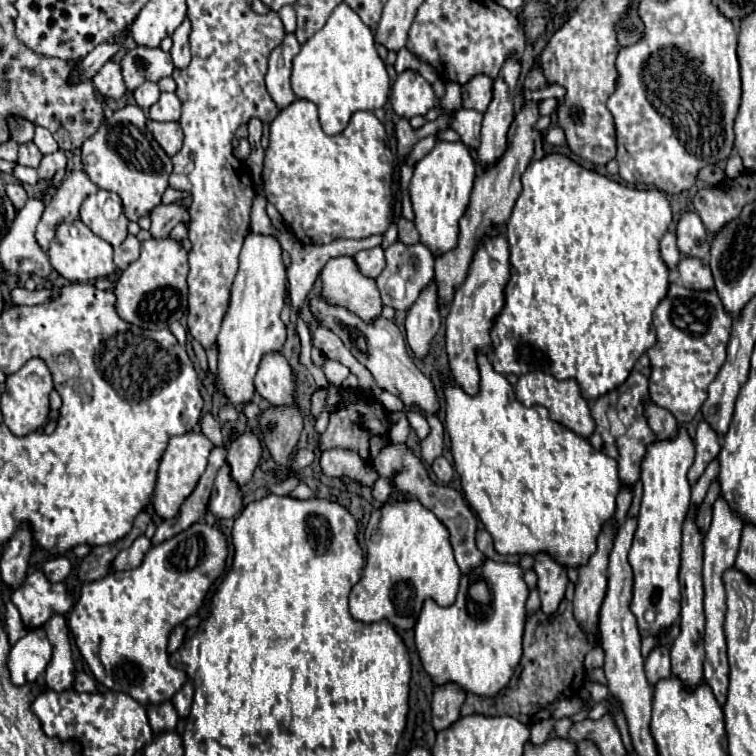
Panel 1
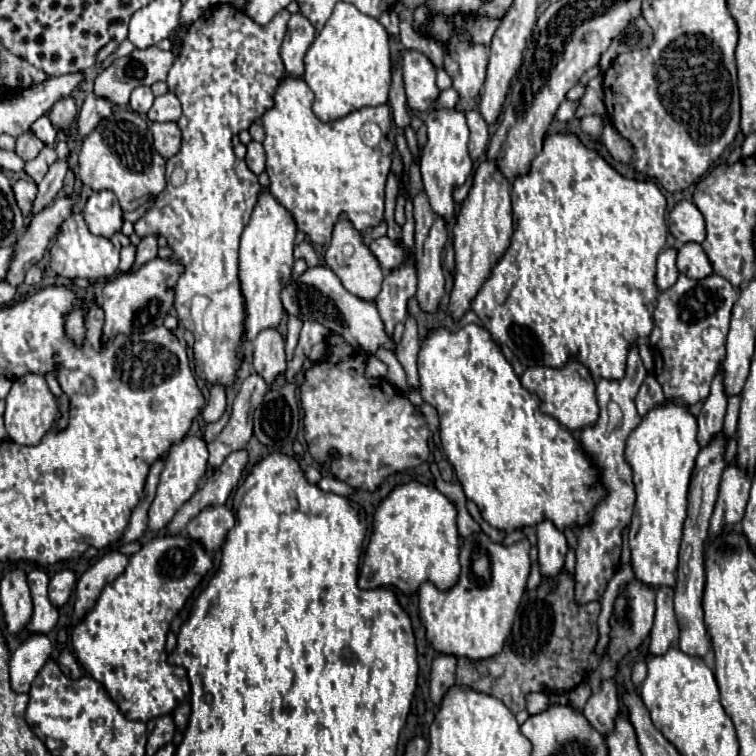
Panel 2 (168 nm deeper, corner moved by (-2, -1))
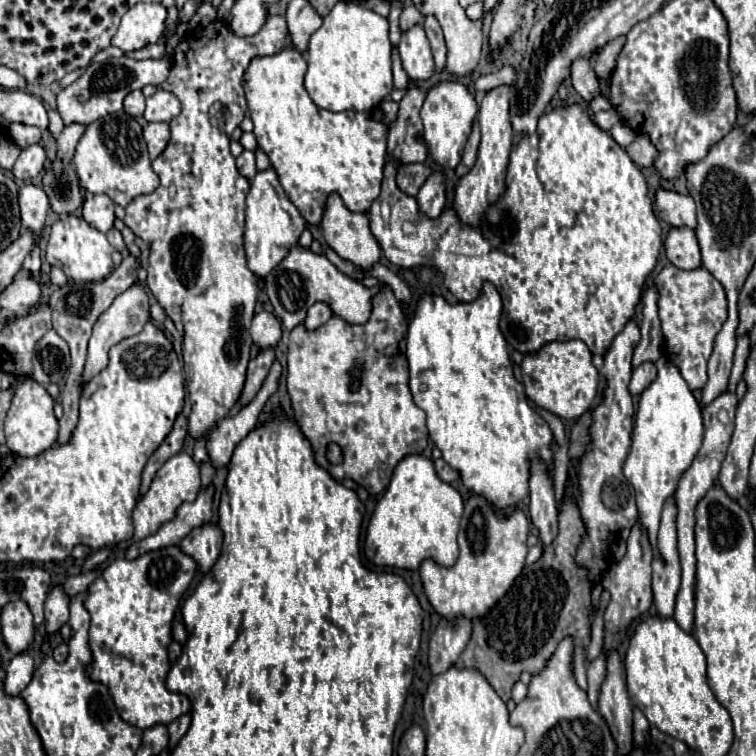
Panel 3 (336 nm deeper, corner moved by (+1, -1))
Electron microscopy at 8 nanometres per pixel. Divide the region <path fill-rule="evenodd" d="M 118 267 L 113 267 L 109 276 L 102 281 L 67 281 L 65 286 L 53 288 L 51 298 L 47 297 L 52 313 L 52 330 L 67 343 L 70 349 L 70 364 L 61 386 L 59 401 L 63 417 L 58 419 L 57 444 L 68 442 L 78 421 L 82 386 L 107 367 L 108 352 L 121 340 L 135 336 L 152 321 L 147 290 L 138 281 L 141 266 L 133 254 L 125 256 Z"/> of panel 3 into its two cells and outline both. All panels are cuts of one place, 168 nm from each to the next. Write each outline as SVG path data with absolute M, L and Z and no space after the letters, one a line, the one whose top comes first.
M129 254L122 260L118 267L113 267L112 272L104 280L94 282L74 282L69 280L65 286L53 288L55 292L51 294L51 298L46 298L49 307L51 307L52 330L59 334L59 337L67 343L70 349L68 373L66 373L66 378L64 378L59 397L64 414L61 419L58 419L57 444L68 442L78 421L80 396L82 386L84 386L83 369L87 359L88 343L91 339L93 325L97 322L99 316L111 306L115 297L125 292L134 282L138 281L137 276L141 266L139 258Z
M134 282L125 292L113 299L111 306L99 316L93 325L91 339L88 343L87 359L83 369L83 383L92 380L101 370L107 367L108 352L121 340L135 336L145 327L147 322L152 321L150 314L149 296L147 290L141 286L140 282Z

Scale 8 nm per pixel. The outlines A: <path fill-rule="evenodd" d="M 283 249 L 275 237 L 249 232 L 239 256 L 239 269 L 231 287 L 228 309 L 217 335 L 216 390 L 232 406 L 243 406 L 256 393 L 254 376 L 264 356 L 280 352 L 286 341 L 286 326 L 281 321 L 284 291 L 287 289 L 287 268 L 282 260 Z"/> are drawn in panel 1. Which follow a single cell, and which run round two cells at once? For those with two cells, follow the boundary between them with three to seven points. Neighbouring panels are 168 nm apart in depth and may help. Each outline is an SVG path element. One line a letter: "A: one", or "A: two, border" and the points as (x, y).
A: one

